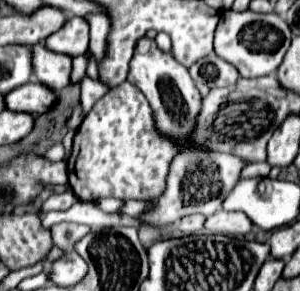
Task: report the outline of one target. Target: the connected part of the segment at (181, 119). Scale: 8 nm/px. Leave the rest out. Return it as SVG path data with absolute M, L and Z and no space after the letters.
M145 39L141 43L147 43L147 47L145 49L137 47L137 51L133 53L133 59L129 63L127 81L133 83L141 93L145 93L145 97L153 109L157 129L163 135L169 135L173 139L181 139L195 125L195 117L197 117L199 105L201 105L201 95L199 95L187 67L177 63L169 53L163 53L155 45L155 41Z

